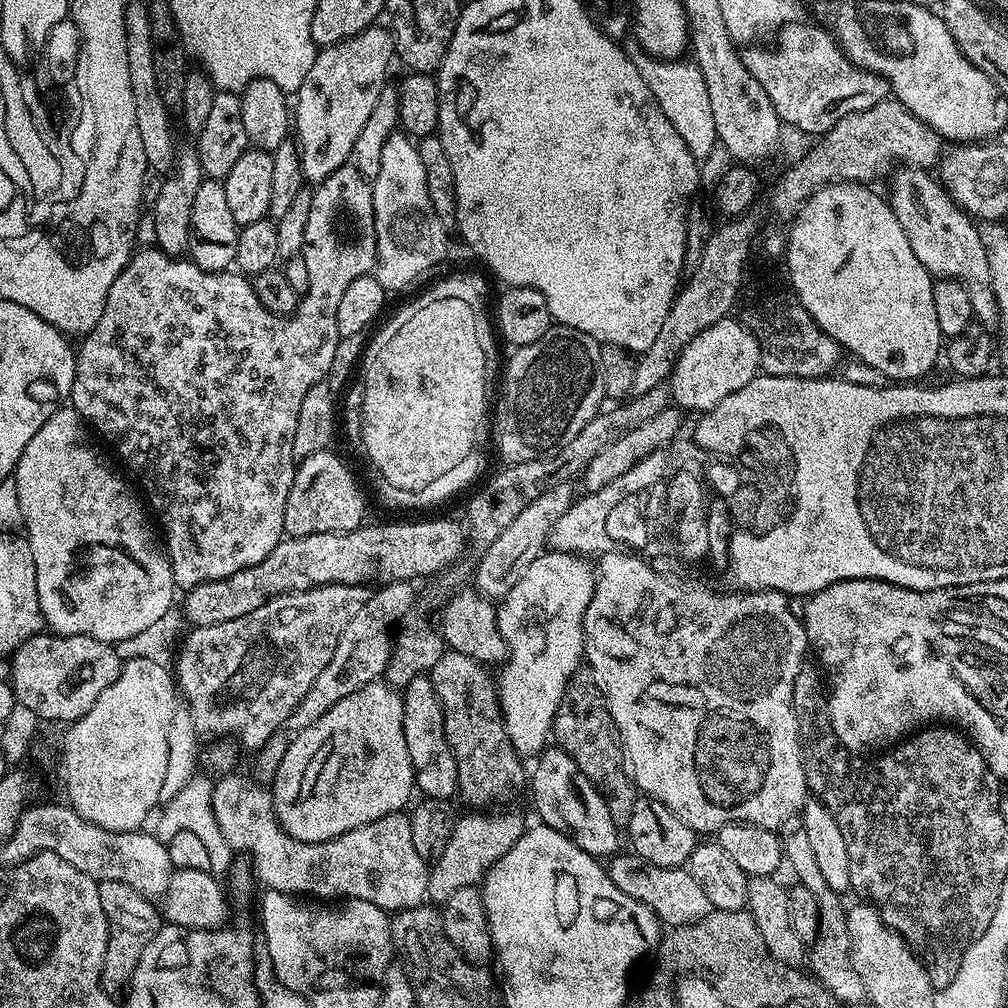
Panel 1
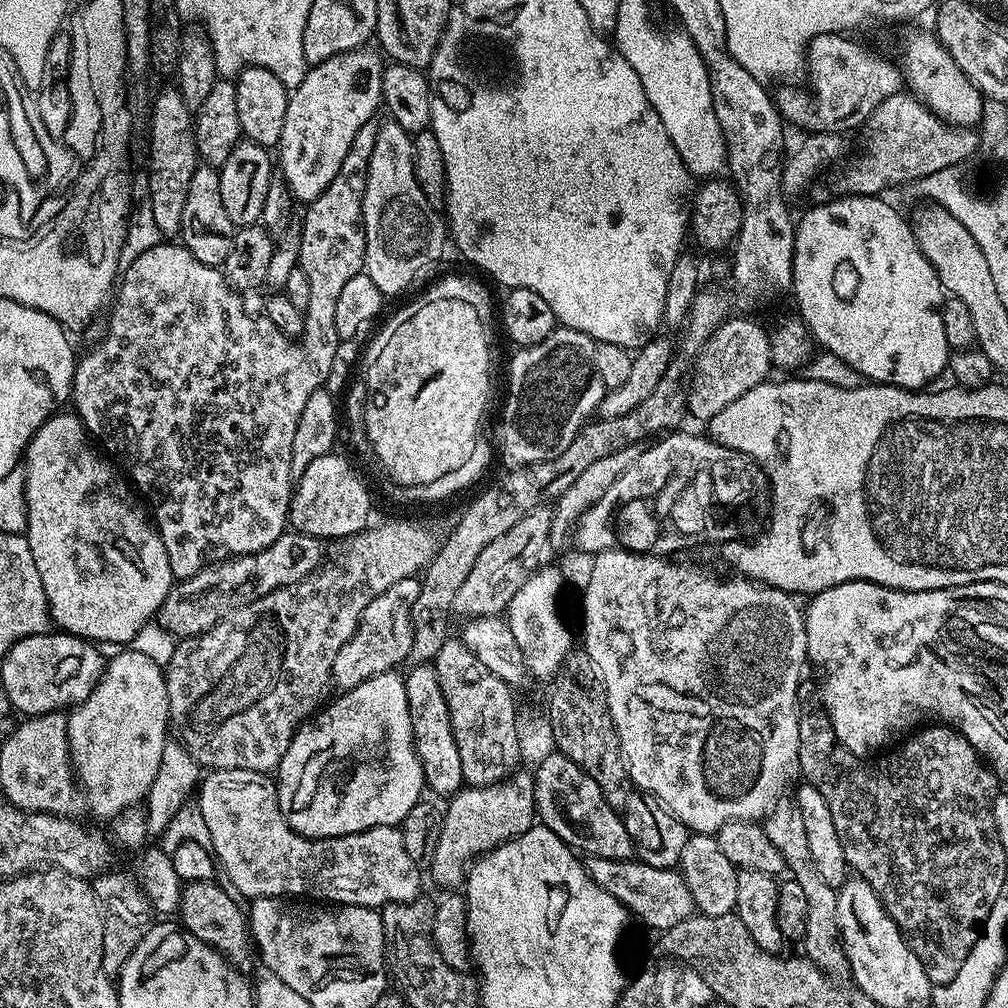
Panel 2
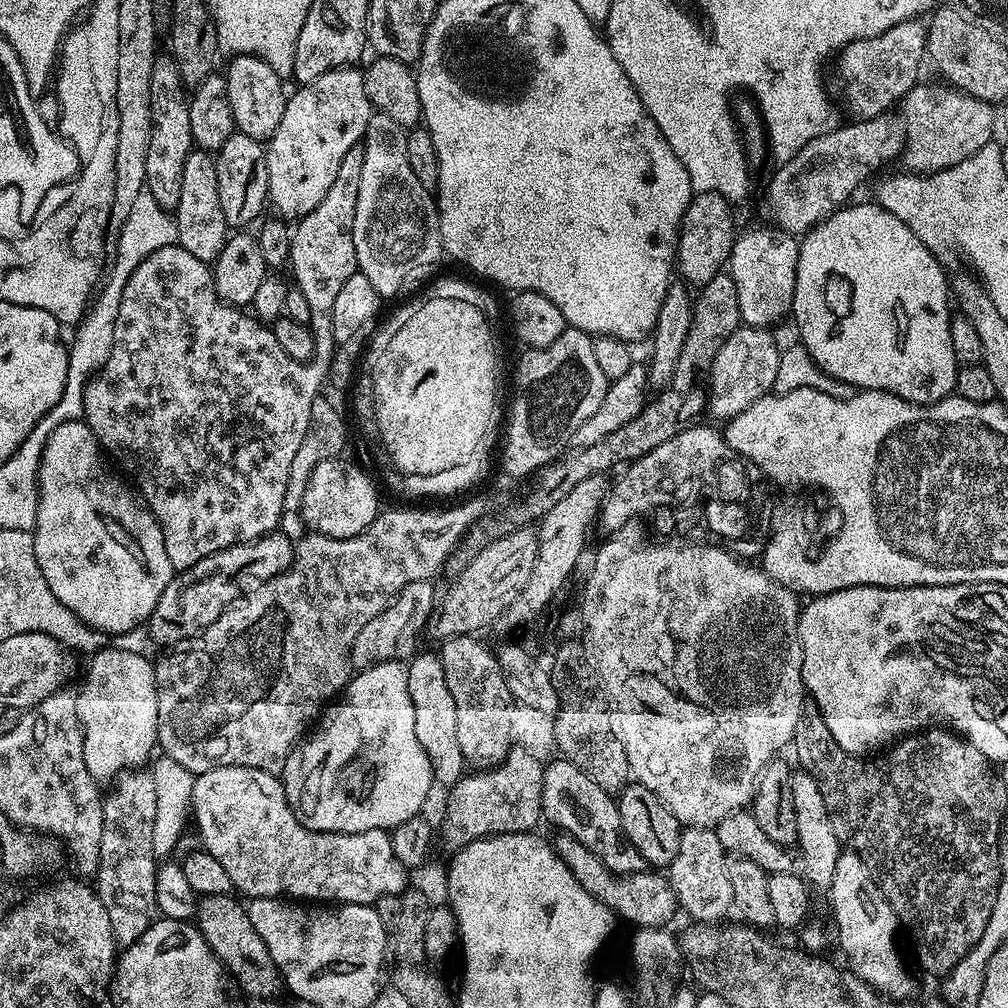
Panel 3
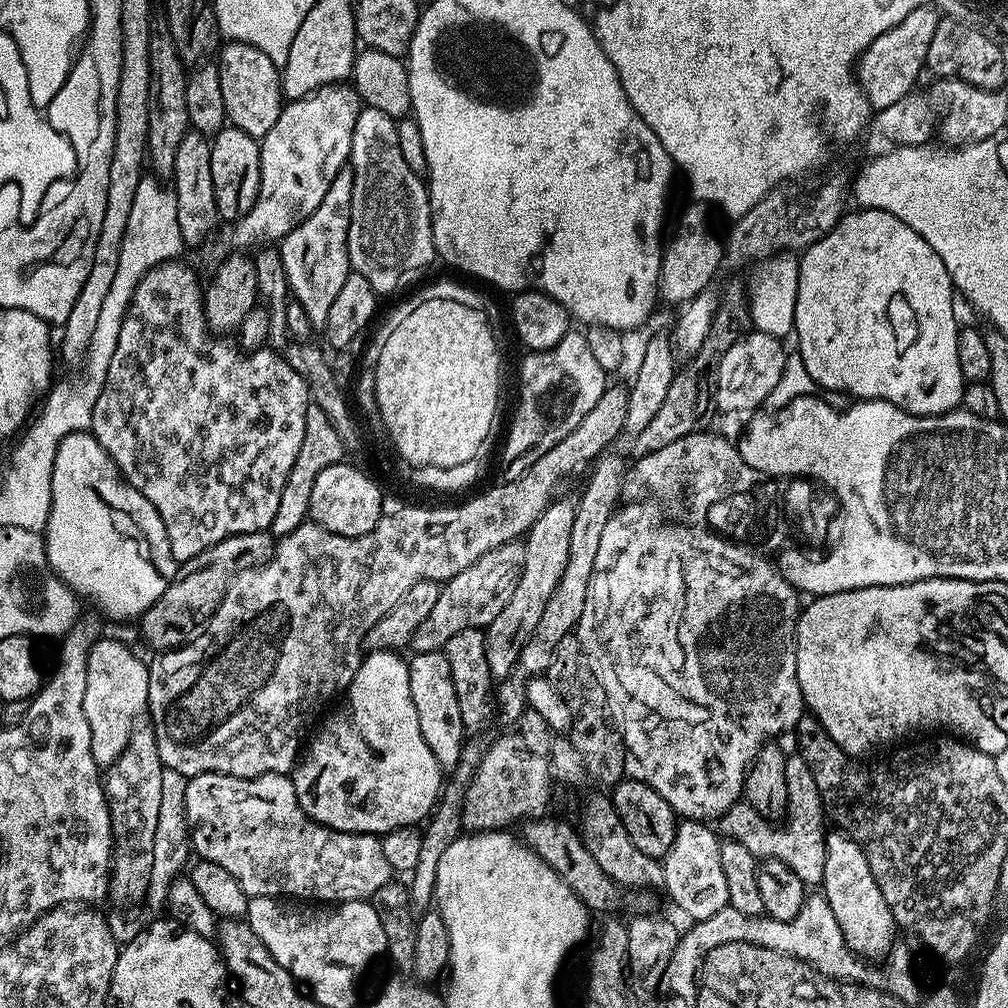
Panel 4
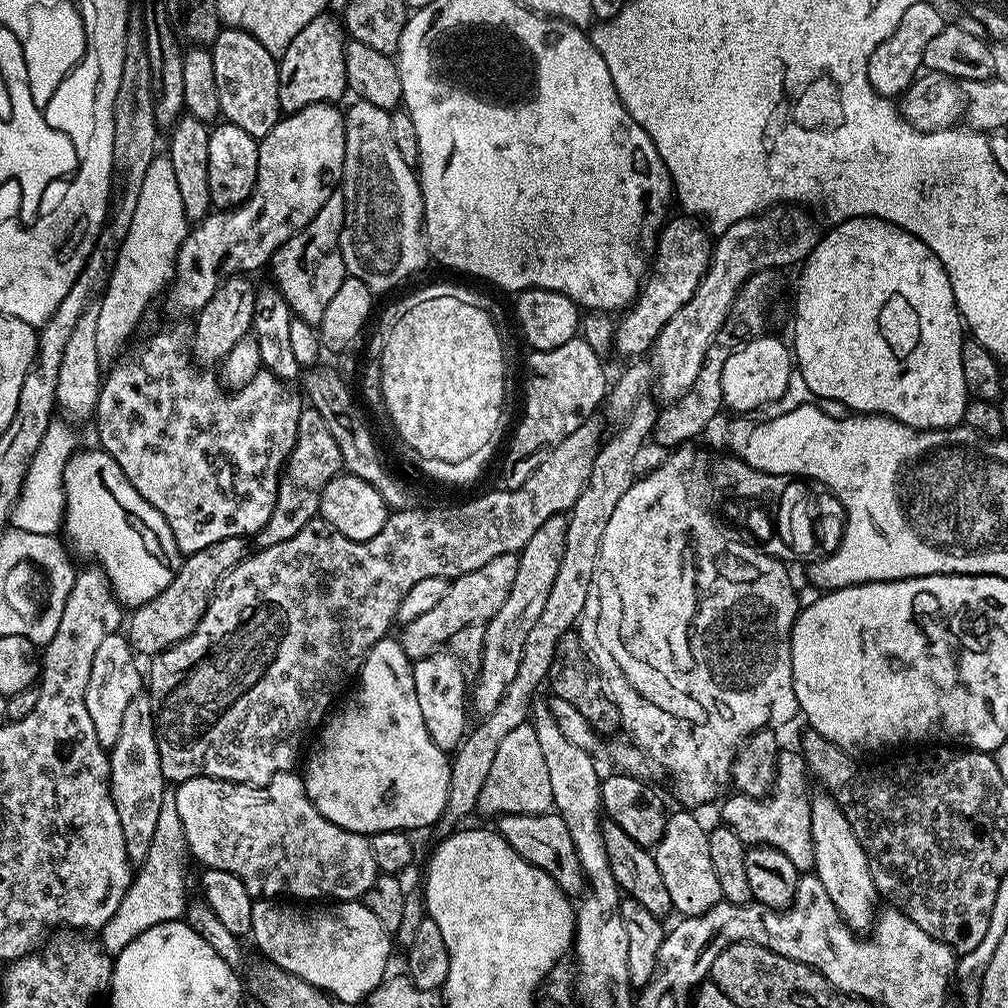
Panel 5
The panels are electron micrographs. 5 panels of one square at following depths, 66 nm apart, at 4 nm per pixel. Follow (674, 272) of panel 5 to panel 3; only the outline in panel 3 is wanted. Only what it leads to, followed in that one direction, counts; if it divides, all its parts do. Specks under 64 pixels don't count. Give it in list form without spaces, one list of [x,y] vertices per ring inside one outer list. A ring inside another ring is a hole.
[[[696,192],[680,219],[680,237],[676,240],[675,271],[681,281],[702,286],[718,273],[725,271],[736,242],[738,227],[732,217],[733,205],[717,192]]]

